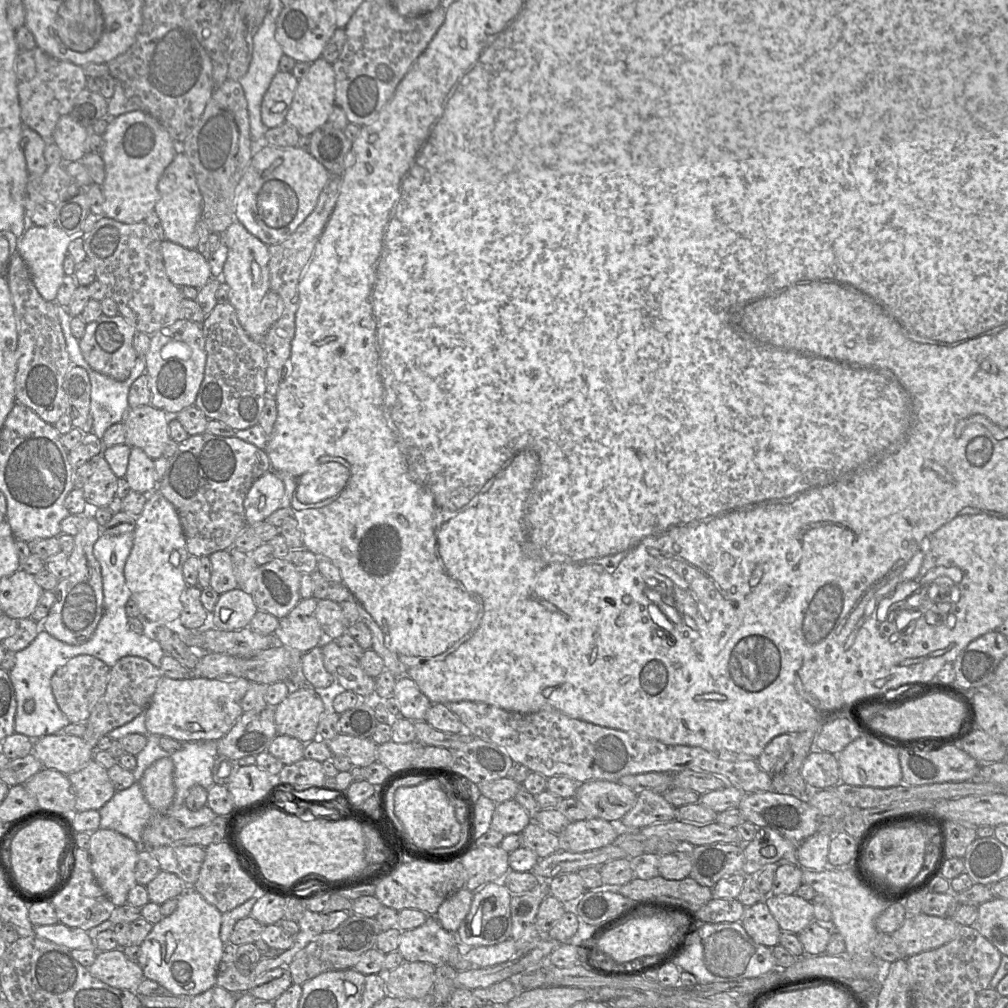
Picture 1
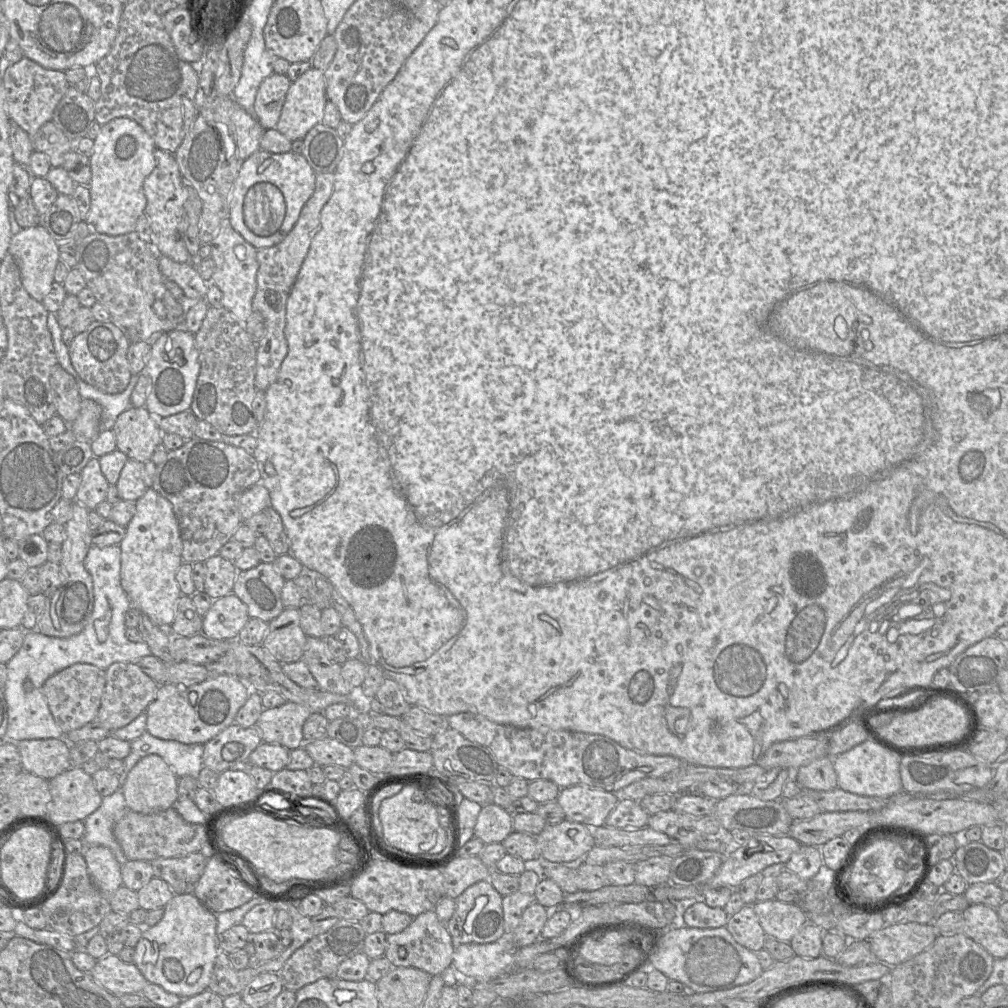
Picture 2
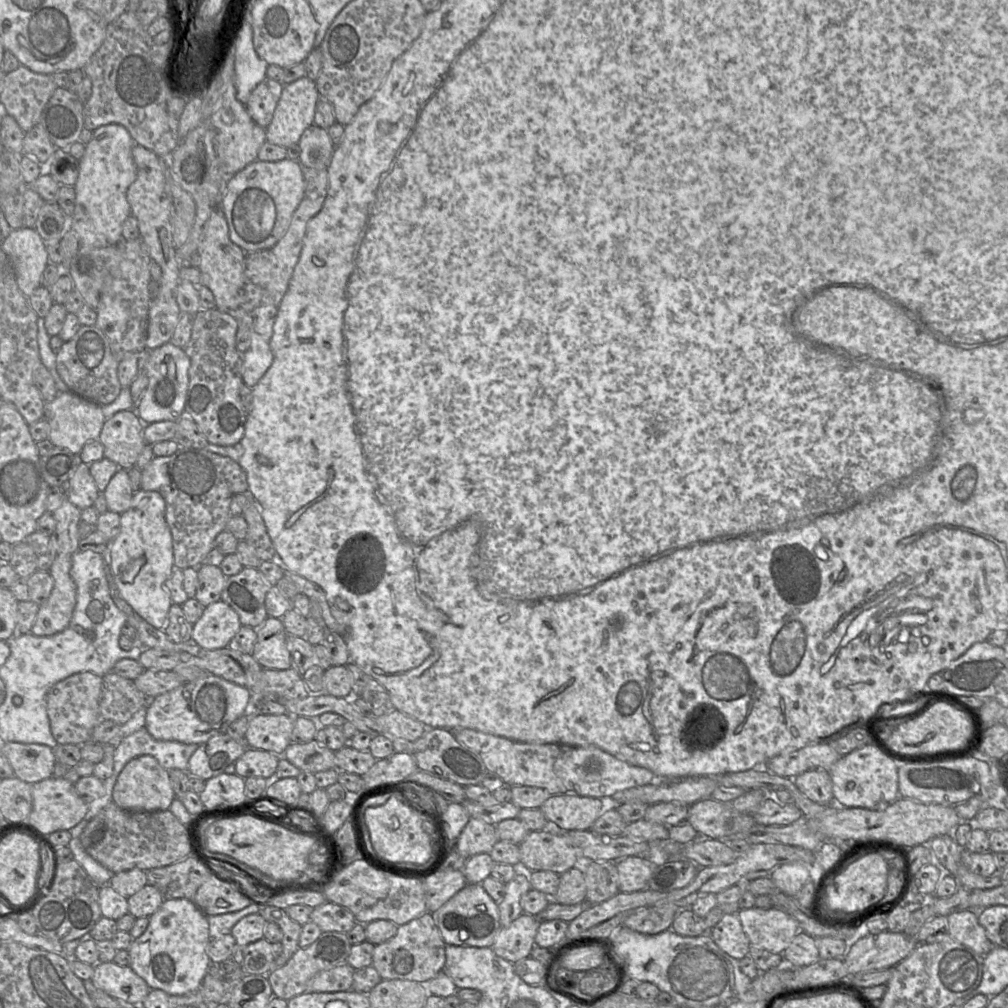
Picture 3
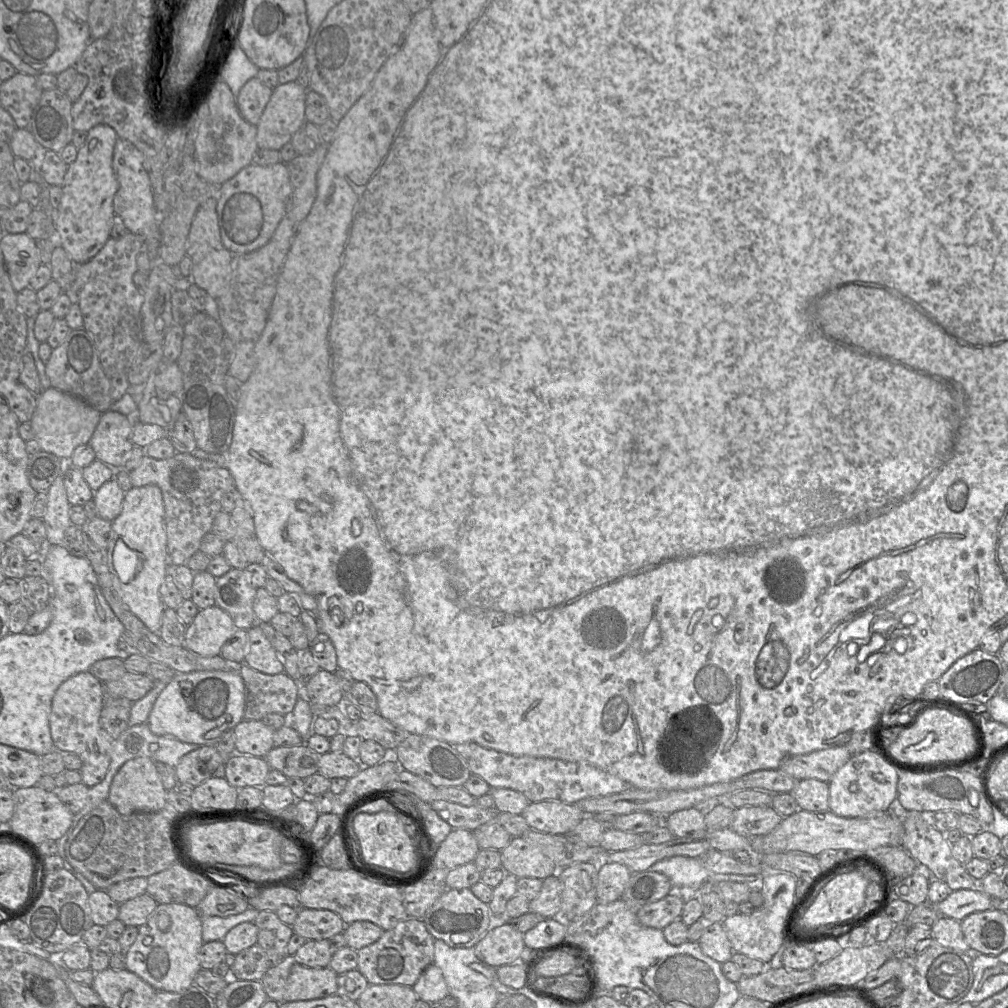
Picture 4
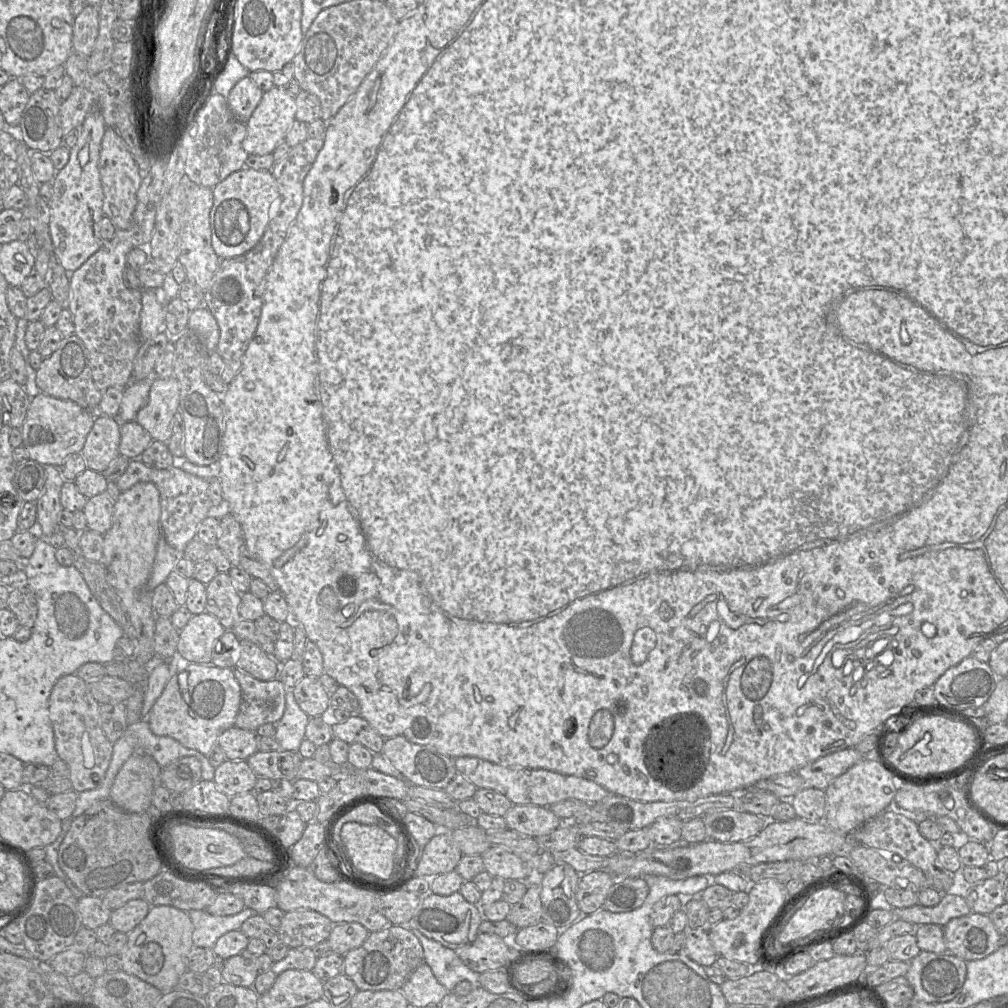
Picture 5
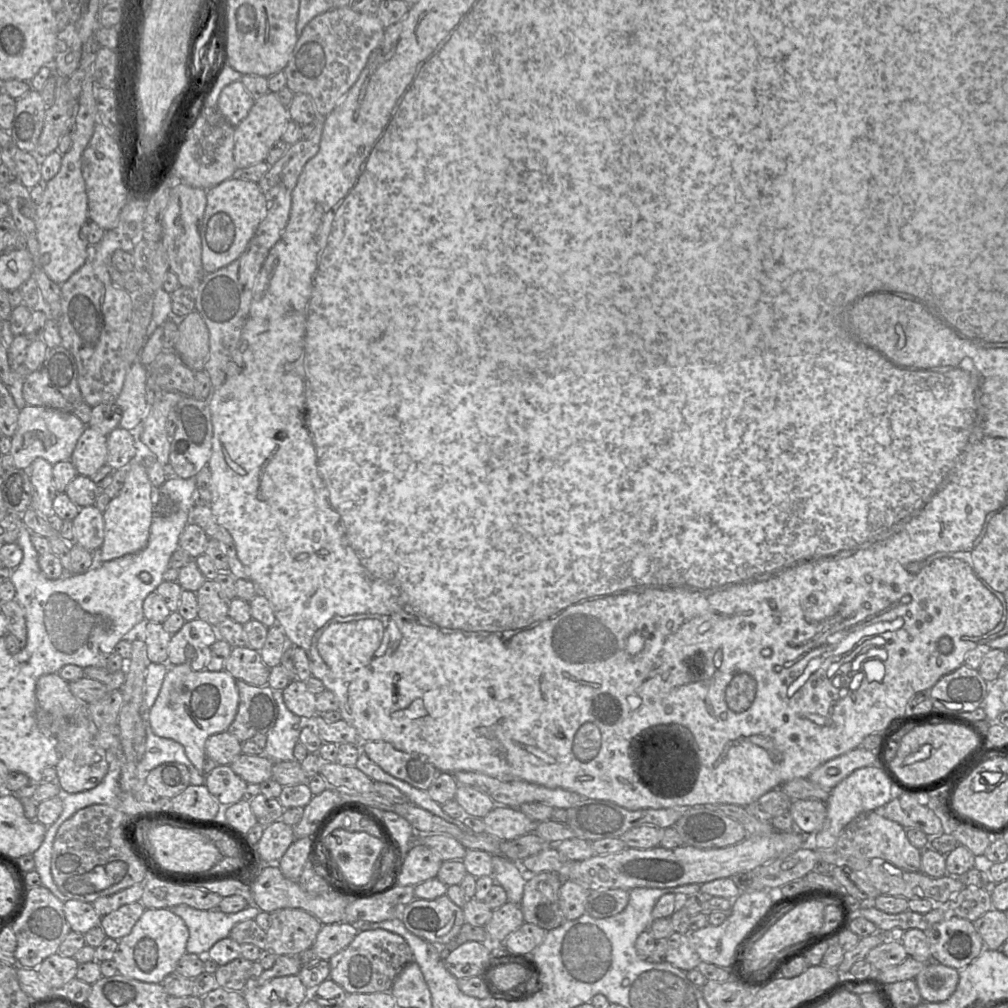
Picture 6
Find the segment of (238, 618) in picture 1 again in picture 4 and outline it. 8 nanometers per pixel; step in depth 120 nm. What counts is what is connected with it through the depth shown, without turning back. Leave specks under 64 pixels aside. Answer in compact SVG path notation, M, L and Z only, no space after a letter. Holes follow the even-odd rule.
M213 605L200 610L187 625L183 646L200 656L217 656L235 630L237 628L231 616Z

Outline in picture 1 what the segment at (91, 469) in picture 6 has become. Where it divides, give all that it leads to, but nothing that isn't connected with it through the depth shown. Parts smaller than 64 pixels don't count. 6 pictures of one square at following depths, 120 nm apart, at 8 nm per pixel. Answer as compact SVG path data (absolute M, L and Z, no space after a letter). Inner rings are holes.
M152 405L130 408L121 421L126 430L125 444L142 449L151 459L158 459L171 439L169 415Z

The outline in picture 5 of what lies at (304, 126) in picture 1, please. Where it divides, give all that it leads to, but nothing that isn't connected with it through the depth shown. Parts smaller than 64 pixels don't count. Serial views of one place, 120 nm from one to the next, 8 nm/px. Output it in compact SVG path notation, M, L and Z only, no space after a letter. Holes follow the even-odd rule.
M274 86L264 92L261 101L246 123L246 137L242 143L249 155L265 155L273 153L283 141L296 120L296 96L292 95L287 87Z

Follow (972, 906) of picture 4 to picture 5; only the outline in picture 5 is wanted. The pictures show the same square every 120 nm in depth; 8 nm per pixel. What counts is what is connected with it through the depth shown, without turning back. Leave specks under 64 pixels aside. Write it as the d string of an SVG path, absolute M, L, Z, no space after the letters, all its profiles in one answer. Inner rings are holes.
M943 893L936 906L916 904L906 908L893 908L894 919L901 919L915 925L937 924L945 926L950 920L971 914L971 908L962 896Z

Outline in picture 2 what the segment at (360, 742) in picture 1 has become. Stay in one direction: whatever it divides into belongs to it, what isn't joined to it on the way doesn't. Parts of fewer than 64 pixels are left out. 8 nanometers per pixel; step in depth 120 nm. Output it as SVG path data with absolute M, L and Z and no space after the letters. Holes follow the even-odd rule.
M331 738L305 742L302 747L314 760L315 765L339 765L346 769L354 764L354 750Z

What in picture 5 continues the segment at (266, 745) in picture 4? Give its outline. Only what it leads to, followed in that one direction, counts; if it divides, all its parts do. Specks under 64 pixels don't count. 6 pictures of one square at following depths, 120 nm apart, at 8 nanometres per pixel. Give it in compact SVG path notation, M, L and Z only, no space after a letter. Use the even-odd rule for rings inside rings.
M232 726L219 736L217 744L227 760L247 760L258 751L257 739L255 731Z

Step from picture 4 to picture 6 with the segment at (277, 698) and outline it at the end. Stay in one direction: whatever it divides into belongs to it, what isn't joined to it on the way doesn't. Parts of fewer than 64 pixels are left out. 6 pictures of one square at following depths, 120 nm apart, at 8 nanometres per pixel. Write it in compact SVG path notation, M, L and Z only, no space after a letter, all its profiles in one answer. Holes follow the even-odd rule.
M236 680L236 685L238 711L227 731L243 743L272 729L278 716L278 706L273 689L268 685L259 687L242 680Z

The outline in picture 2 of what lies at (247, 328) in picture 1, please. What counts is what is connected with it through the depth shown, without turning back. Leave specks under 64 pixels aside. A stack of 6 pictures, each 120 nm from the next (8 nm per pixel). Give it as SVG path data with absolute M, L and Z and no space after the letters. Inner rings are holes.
M229 217L221 222L218 233L210 244L210 257L215 263L215 271L207 283L217 286L222 291L222 307L245 324L254 312L252 301L257 288L256 276L259 267L257 249L233 229Z

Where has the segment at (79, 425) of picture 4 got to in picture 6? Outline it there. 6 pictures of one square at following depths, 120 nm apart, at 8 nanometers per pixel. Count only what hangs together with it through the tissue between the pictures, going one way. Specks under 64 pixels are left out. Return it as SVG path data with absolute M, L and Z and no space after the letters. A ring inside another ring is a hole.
M26 405L20 410L18 427L12 437L9 451L14 459L14 467L25 469L38 457L47 460L52 465L70 460L76 443L86 426L72 413L44 406Z

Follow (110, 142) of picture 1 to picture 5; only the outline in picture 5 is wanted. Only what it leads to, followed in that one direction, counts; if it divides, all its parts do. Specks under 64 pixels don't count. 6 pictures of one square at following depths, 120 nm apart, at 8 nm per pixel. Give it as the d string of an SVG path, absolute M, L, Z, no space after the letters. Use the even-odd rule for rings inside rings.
M91 111L81 125L78 142L70 148L70 159L53 179L53 194L49 203L49 230L55 254L61 266L73 273L103 245L99 237L99 222L103 213L103 188L99 172L99 157L107 126L100 111Z

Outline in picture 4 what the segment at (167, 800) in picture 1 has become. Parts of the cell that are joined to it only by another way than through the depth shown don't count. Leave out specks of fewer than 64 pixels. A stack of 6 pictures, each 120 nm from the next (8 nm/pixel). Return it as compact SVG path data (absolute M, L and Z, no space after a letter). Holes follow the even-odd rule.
M138 757L127 761L116 773L107 800L122 815L160 812L167 806L166 792L155 762Z

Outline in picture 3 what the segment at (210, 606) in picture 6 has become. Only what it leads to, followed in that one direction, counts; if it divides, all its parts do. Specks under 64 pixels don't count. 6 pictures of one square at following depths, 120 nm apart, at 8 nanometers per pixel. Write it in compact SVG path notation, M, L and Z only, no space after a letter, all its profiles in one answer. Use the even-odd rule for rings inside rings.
M254 567L227 577L221 600L236 611L242 626L259 628L268 618L265 600L272 585Z

